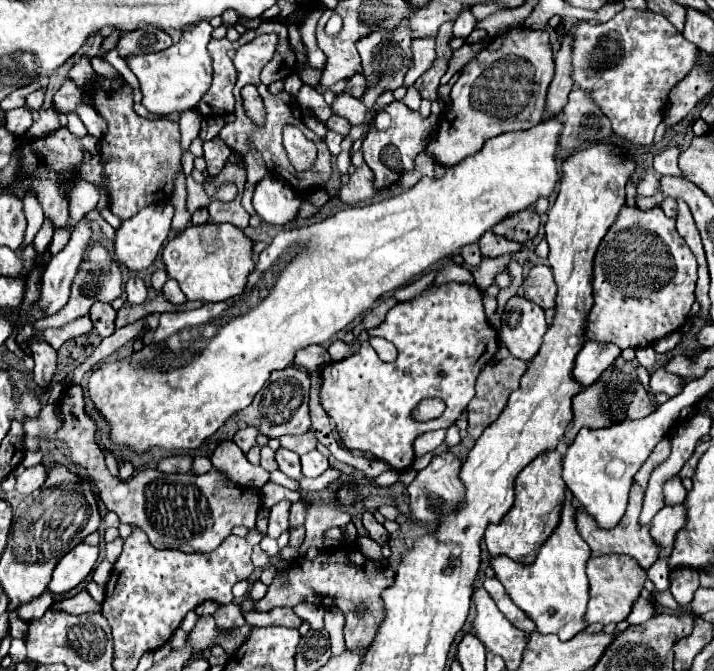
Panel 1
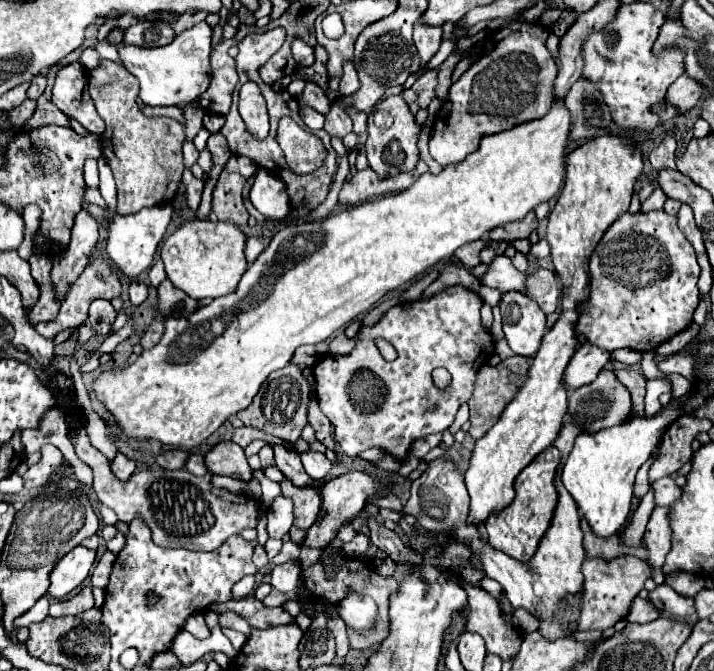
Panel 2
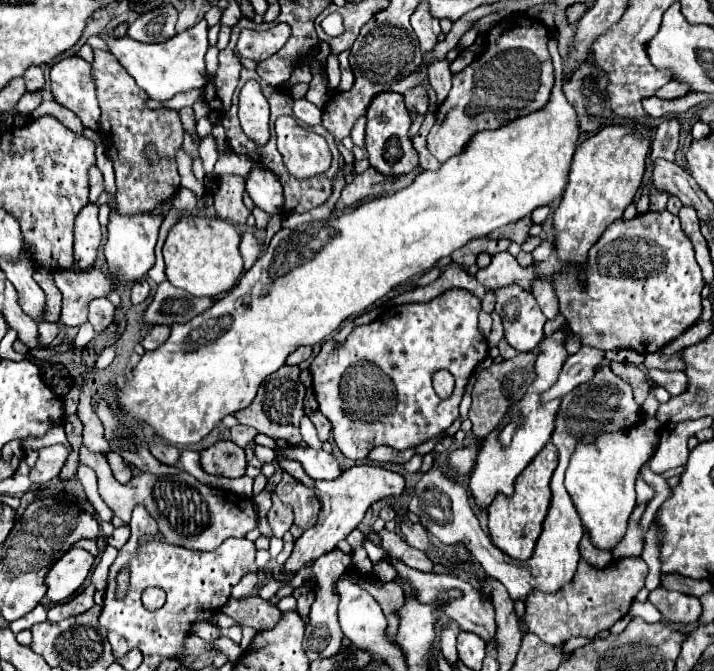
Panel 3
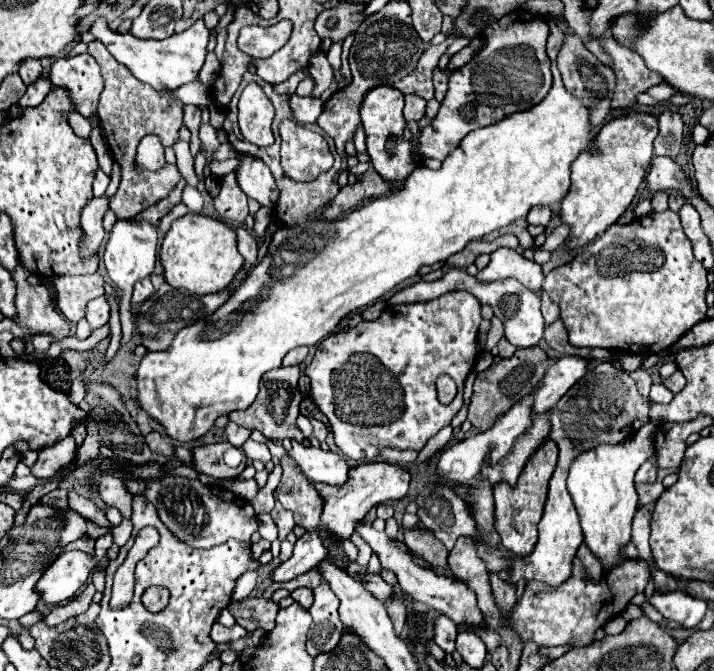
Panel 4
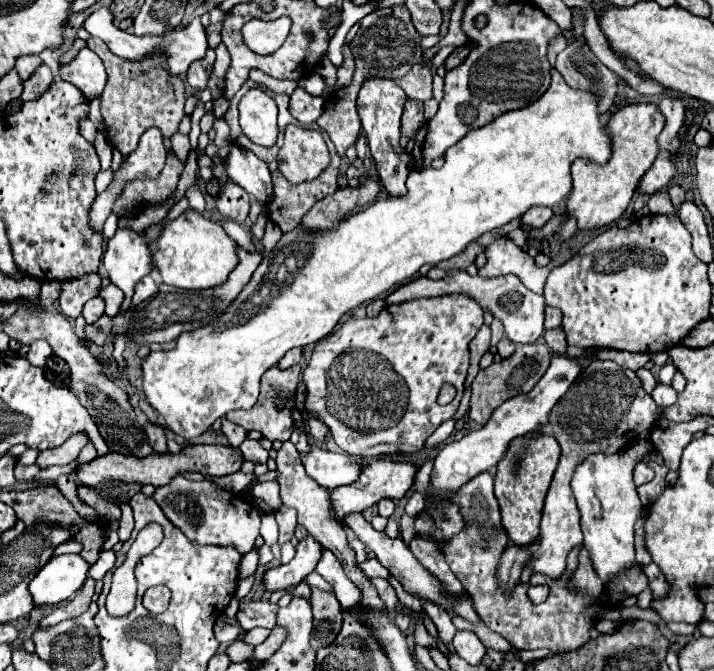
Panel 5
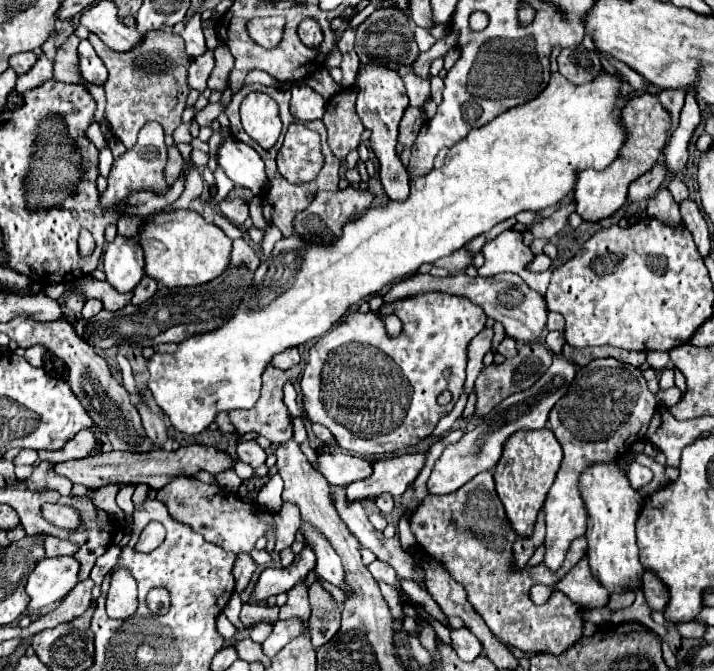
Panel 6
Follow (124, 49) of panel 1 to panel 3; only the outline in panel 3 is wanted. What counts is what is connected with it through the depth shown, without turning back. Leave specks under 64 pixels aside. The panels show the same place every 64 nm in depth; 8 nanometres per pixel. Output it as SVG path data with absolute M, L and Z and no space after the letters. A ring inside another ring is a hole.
M162 6L158 10L146 12L142 18L128 26L128 38L136 42L156 44L170 40L174 32L174 24L178 20L178 12L172 6Z

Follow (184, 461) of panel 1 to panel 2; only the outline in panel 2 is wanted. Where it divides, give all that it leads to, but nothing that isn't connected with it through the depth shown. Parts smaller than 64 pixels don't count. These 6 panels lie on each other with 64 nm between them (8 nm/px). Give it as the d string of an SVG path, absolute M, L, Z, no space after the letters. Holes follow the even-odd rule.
M168 450L168 452L162 452L158 458L156 458L156 464L164 470L182 470L184 464L188 460L188 452L182 452L182 450Z

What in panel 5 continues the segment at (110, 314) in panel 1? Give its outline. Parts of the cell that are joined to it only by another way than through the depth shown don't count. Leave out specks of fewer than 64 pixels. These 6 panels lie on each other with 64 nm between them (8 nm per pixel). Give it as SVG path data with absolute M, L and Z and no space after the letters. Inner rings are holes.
M92 298L92 300L88 300L82 316L86 318L88 324L98 322L98 318L104 316L104 300L102 300L102 298Z

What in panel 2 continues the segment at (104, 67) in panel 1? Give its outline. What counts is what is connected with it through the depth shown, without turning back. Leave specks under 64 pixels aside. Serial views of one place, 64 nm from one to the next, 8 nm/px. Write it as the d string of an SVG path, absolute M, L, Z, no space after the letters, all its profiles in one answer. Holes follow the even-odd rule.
M88 48L88 50L84 50L80 56L81 63L88 70L92 70L99 66L100 64L100 55L96 50L92 50L92 48Z

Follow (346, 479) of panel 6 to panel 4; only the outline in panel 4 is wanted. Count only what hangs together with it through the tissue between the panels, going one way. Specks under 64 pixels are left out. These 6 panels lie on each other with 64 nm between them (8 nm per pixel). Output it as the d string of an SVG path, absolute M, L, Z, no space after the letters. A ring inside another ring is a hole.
M292 442L292 448L288 452L282 446L274 444L274 456L282 458L284 454L292 456L294 462L300 466L300 470L306 474L306 478L312 482L342 484L342 480L346 480L346 474L350 470L342 456L330 450L302 446L298 442Z

